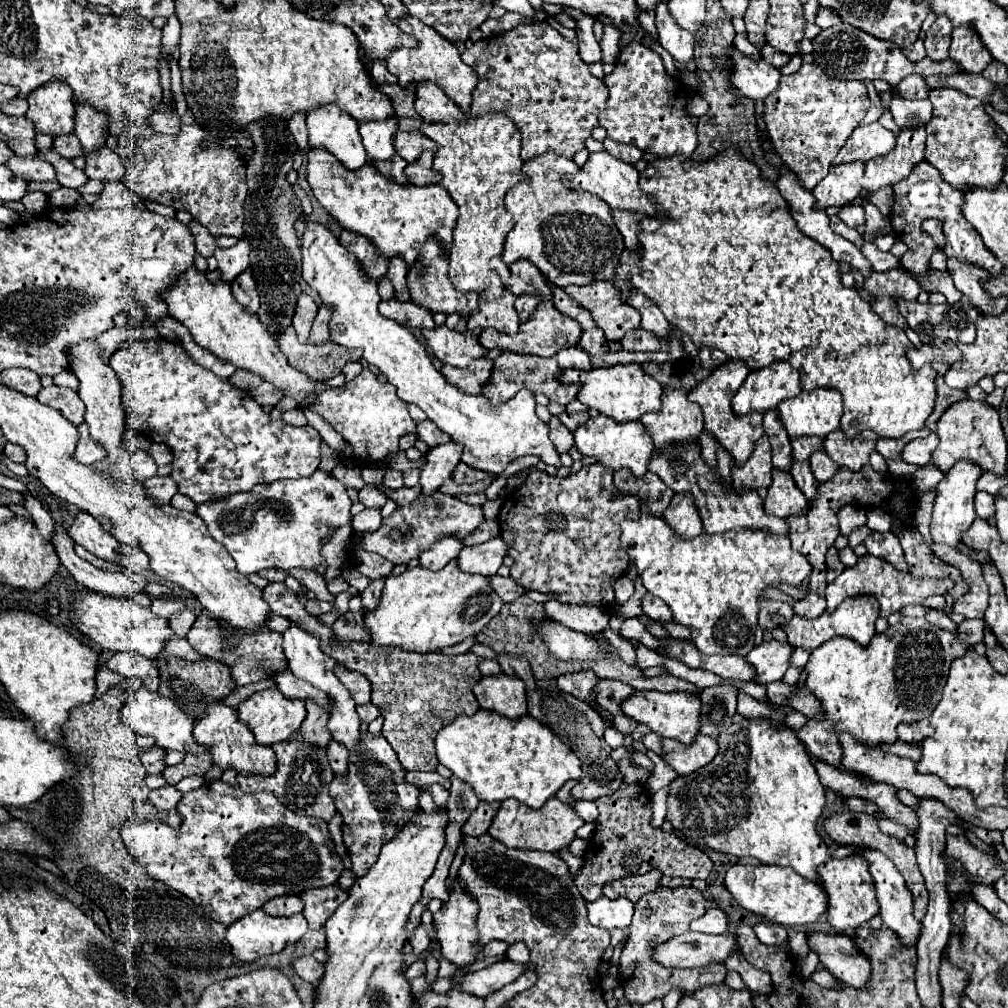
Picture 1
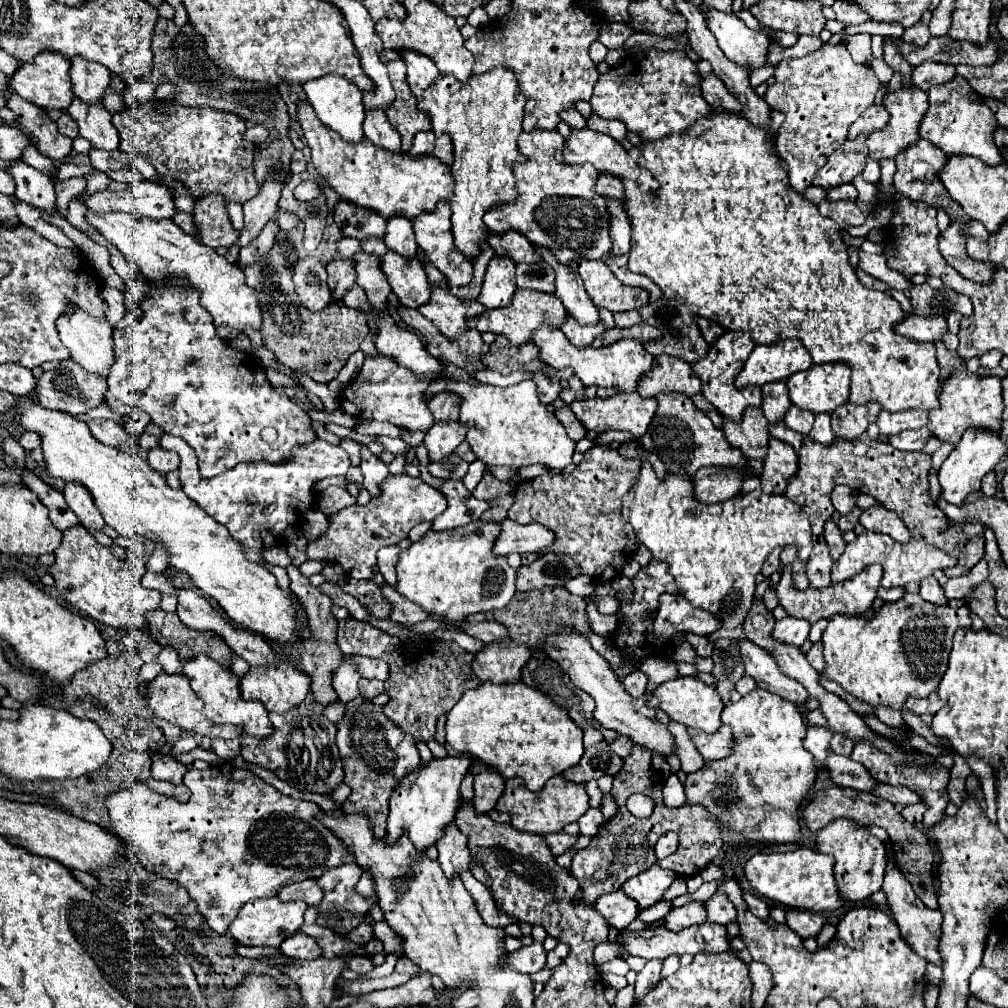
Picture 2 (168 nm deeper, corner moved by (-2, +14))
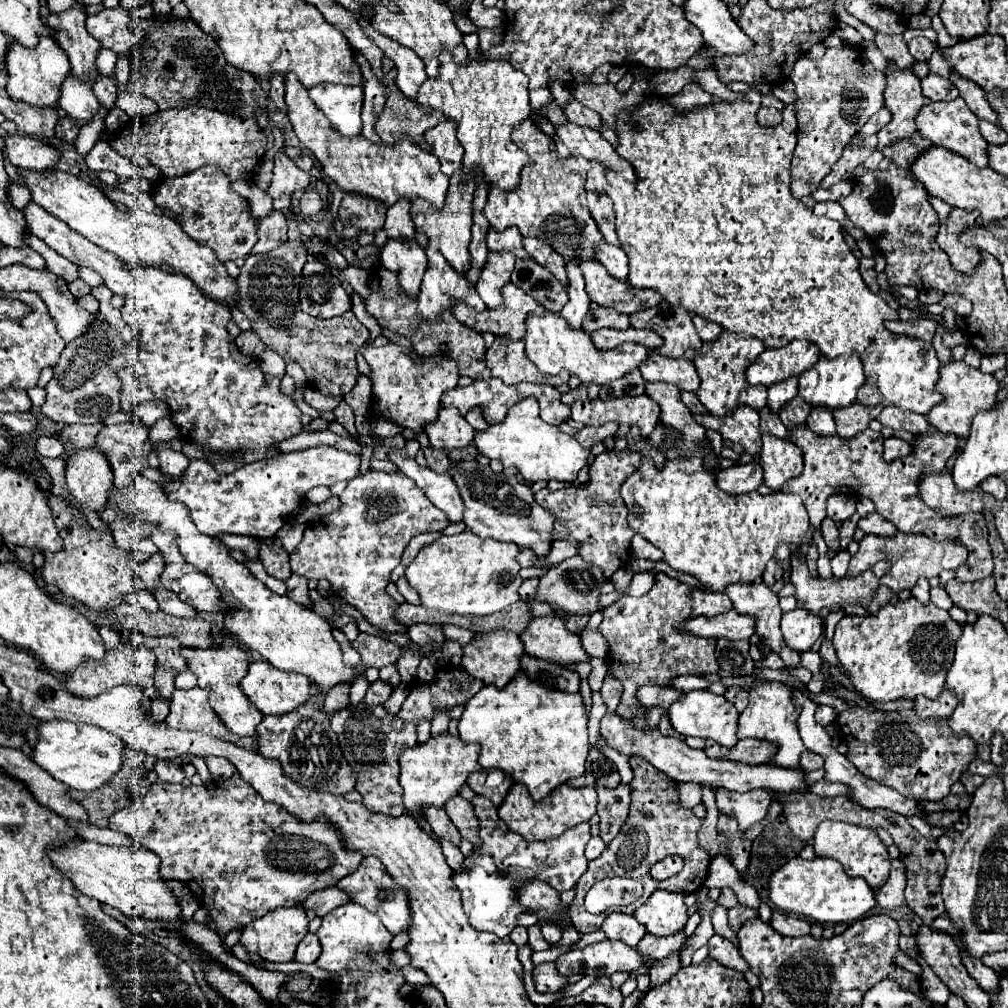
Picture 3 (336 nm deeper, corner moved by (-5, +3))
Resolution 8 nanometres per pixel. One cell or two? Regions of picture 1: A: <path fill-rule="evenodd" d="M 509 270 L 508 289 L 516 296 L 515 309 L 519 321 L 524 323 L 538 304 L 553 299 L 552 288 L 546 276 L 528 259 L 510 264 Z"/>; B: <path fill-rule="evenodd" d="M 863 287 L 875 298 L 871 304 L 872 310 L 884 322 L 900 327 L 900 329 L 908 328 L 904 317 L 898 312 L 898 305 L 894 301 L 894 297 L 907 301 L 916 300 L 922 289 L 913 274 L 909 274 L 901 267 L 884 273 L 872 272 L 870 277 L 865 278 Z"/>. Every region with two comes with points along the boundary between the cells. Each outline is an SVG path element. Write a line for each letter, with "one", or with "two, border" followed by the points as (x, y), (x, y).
A: two, border (516, 297), (522, 293), (535, 293), (541, 301)
B: one

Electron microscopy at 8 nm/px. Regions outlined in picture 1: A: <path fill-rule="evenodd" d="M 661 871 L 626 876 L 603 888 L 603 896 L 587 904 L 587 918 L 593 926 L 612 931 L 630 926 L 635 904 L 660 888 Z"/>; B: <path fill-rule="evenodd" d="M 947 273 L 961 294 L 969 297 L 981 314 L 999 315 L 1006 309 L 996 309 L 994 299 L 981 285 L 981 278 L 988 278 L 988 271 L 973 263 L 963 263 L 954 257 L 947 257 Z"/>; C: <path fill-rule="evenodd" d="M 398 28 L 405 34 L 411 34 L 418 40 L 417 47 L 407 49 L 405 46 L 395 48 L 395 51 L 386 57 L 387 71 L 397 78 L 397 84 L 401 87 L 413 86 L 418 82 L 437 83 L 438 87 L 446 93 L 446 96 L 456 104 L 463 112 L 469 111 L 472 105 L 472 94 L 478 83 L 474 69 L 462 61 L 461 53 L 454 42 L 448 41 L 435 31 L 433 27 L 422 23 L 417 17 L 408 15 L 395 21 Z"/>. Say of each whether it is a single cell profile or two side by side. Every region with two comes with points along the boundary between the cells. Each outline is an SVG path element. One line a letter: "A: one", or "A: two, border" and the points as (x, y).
A: two, border (603, 896), (605, 895), (613, 899), (624, 896), (634, 904)
B: one
C: one

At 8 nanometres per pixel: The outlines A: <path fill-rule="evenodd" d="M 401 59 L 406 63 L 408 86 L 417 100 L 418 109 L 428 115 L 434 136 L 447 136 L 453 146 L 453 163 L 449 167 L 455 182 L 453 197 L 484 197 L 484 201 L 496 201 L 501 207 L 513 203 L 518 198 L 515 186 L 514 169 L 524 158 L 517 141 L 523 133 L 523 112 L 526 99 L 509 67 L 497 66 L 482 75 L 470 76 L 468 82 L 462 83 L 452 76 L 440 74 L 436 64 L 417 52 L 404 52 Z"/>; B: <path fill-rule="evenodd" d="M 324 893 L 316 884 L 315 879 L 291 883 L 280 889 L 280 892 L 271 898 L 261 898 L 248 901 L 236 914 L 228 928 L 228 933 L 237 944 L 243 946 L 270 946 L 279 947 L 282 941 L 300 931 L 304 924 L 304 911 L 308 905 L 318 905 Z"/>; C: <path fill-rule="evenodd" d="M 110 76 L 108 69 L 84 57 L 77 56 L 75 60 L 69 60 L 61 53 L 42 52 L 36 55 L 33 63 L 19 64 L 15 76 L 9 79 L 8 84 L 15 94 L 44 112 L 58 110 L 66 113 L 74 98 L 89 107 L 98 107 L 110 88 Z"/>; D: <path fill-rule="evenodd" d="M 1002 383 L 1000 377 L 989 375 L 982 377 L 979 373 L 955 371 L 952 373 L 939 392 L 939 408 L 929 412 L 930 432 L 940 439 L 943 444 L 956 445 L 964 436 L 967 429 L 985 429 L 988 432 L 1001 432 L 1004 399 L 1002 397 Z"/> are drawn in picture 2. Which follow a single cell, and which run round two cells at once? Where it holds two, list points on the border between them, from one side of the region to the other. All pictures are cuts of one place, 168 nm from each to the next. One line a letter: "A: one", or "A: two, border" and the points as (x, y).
A: two, border (441, 75), (429, 88), (419, 100)
B: two, border (275, 896), (285, 901), (303, 900), (308, 904)
C: two, border (71, 60), (68, 74), (75, 97)
D: one

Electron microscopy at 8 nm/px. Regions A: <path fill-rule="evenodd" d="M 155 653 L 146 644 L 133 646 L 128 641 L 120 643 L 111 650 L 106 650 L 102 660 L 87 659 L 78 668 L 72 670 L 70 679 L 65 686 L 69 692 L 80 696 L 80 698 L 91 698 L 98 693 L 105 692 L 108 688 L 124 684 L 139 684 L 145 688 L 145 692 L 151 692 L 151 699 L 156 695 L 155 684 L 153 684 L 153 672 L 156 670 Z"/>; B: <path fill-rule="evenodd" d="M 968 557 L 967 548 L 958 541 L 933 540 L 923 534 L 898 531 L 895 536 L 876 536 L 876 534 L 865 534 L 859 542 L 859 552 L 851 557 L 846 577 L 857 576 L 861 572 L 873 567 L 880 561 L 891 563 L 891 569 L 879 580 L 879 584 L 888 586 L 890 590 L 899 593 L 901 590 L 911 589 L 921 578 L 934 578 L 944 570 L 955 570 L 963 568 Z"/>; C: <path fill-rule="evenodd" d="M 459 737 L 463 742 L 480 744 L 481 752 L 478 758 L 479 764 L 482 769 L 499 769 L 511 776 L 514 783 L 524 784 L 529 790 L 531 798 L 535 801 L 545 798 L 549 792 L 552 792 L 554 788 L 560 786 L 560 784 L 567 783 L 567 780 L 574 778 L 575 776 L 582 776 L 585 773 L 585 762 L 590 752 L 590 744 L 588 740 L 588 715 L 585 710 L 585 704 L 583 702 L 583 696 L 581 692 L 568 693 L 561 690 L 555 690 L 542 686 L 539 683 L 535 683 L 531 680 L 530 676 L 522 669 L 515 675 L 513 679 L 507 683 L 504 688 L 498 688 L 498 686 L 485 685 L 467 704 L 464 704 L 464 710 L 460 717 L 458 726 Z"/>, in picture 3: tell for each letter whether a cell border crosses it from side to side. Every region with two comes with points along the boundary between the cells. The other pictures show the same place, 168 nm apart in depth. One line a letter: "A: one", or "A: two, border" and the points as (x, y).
A: one
B: one
C: one

